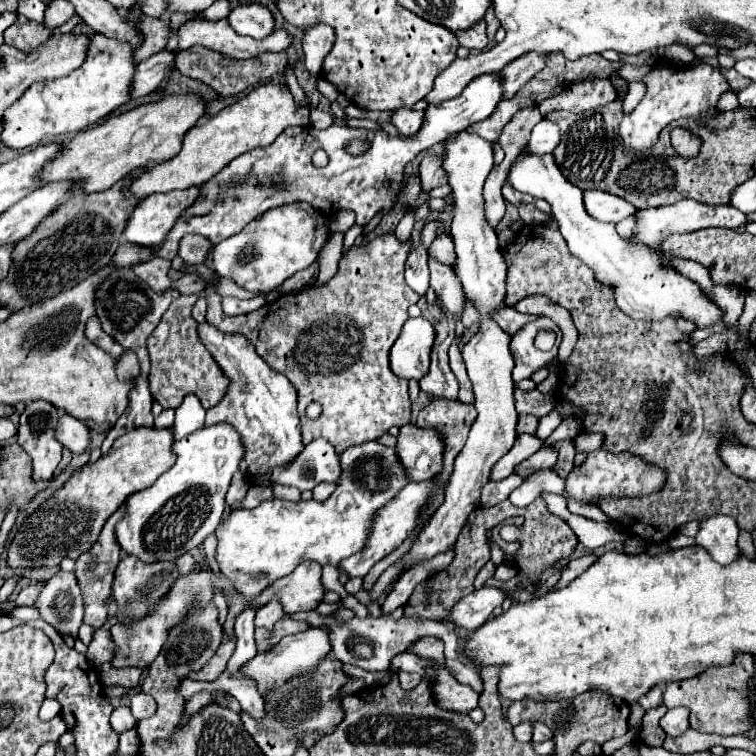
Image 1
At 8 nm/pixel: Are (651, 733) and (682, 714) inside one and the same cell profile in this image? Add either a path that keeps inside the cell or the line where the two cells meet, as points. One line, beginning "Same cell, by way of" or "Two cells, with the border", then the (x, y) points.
Two cells, with the border (666, 736), (666, 733), (660, 726), (660, 720), (661, 717), (663, 717), (663, 715), (665, 715), (665, 713), (668, 711), (668, 709)

